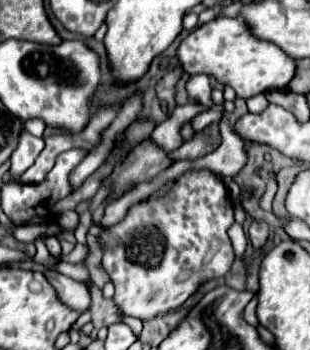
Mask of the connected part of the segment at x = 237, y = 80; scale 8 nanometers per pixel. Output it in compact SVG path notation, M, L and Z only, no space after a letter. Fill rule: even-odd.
M219 17L201 27L193 29L177 47L175 57L181 67L189 75L205 73L215 77L223 87L231 87L237 97L253 97L273 89L285 89L285 83L293 79L293 59L285 55L277 45L257 41L257 37L249 35L249 29L237 17Z

